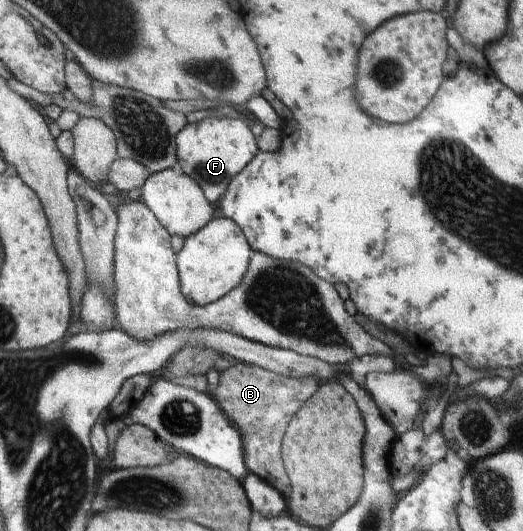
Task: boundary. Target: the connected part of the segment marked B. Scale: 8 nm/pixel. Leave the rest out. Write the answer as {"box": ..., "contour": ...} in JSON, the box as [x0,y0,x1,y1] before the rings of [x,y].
{"box":[211,363,319,501],"contour":[[[240,363],[220,373],[220,382],[211,394],[233,425],[241,431],[245,441],[245,462],[250,471],[278,489],[287,501],[291,496],[292,484],[283,459],[282,439],[290,421],[317,391],[319,383],[312,376],[293,378],[276,374],[261,365]]]}

